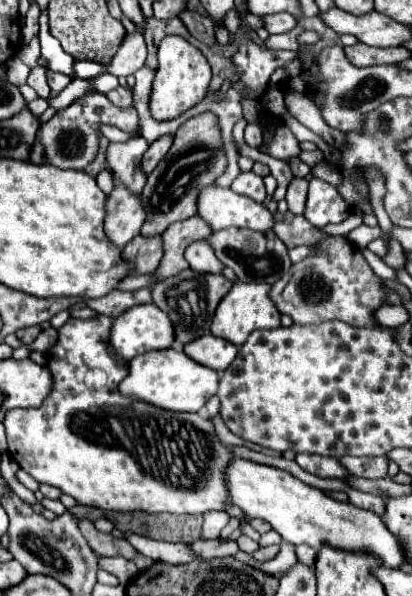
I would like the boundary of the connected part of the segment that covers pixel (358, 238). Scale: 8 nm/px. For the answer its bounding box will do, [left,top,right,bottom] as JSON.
[349,224,385,248]

